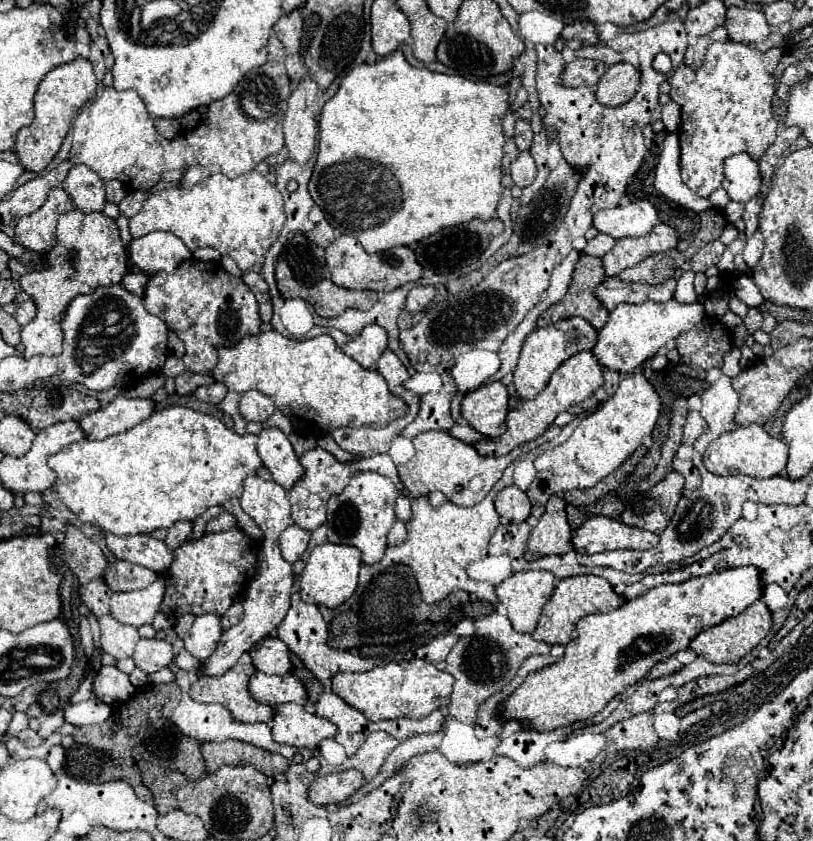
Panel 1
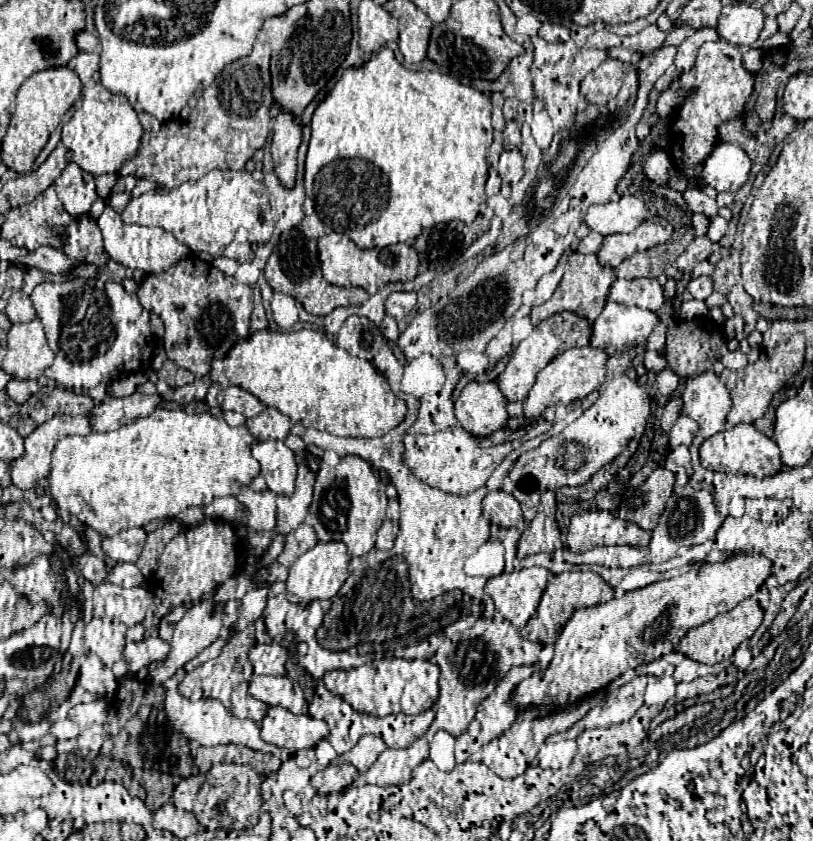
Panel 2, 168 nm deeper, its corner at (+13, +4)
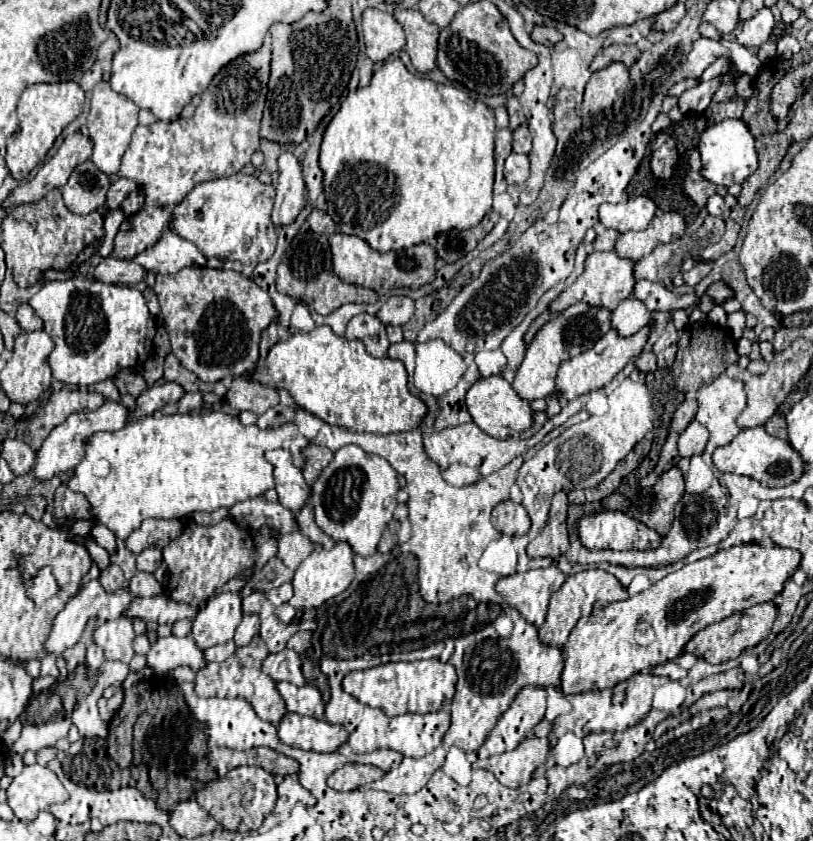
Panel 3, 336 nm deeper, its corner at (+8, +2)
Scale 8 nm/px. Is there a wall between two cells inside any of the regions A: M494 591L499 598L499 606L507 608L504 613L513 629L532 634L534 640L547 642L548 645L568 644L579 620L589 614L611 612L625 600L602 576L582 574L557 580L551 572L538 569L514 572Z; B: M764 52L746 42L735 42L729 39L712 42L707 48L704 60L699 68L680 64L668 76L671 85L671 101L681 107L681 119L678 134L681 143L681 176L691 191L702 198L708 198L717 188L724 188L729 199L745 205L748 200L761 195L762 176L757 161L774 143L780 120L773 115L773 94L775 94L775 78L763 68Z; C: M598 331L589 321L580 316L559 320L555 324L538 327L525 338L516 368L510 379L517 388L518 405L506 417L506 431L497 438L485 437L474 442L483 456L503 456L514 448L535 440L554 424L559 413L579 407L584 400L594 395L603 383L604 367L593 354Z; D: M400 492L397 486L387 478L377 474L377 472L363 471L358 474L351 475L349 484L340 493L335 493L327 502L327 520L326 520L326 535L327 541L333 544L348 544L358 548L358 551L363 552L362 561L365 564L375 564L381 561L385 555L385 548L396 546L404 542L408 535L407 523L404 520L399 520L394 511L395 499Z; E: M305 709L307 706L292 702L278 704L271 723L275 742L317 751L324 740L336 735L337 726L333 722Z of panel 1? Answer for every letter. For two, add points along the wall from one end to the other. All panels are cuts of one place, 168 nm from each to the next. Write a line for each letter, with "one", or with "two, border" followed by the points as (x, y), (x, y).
A: two, border (557, 580), (552, 594), (544, 603), (537, 625), (532, 633)
B: two, border (756, 161), (746, 151), (730, 155), (723, 162), (722, 186)
C: two, border (591, 351), (577, 351), (567, 357), (552, 372), (545, 387), (535, 397), (518, 399)
D: two, border (398, 519), (387, 532), (388, 544)
E: one

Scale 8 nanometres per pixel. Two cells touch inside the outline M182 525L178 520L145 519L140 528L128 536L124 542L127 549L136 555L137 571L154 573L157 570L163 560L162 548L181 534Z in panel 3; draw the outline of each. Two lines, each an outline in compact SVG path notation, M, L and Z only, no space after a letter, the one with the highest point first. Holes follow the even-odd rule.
M145 519L140 528L131 533L124 542L133 555L138 555L150 546L162 549L181 534L182 525L178 520Z
M150 546L136 555L137 571L154 573L163 560L162 549L156 546Z

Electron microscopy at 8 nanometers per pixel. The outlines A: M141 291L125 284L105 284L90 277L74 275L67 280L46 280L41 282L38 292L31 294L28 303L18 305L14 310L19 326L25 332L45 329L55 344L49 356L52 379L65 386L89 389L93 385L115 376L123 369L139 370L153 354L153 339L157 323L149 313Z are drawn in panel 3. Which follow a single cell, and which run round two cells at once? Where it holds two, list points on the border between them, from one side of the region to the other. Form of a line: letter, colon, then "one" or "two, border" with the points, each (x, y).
A: two, border (28, 303), (42, 321), (44, 328)

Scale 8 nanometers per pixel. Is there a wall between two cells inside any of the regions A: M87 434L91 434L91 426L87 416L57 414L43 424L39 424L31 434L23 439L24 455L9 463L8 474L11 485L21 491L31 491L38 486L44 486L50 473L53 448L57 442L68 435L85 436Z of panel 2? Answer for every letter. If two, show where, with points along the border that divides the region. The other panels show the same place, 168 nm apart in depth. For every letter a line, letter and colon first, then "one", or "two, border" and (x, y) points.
A: one

